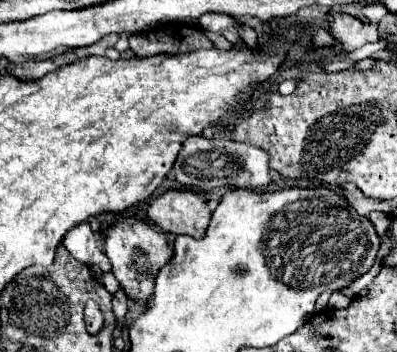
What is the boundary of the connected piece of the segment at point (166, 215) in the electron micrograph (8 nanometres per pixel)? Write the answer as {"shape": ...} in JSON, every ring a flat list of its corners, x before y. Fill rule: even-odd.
{"shape":[[169,190,151,200,147,218,165,232,203,238,203,232,209,226,211,210,205,198,193,190]]}

